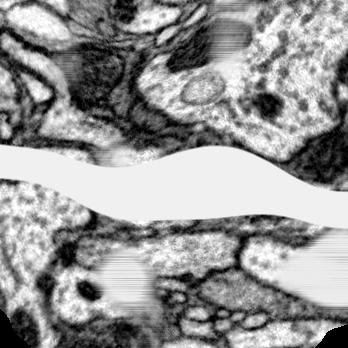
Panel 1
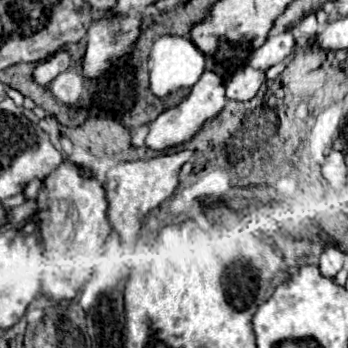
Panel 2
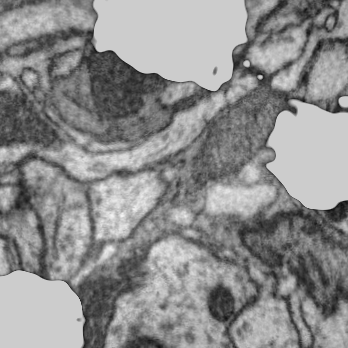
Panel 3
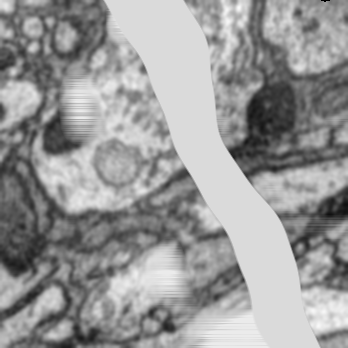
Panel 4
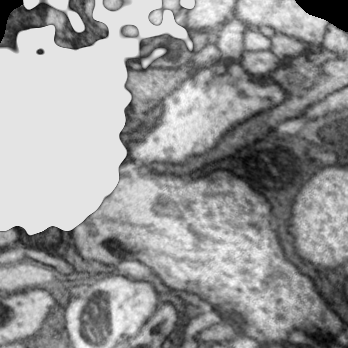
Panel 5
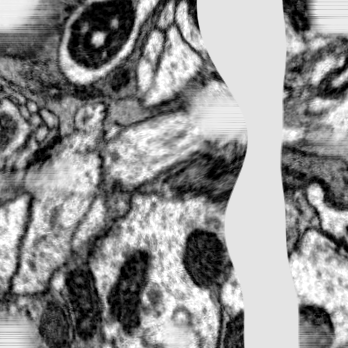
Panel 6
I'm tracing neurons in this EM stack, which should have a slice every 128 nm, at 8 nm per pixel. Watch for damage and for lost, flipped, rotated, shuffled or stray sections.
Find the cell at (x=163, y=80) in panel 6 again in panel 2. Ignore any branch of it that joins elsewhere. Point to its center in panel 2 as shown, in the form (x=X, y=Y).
(x=175, y=127)

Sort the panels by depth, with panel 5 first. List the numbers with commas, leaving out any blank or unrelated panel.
5, 4, 1, 6, 2, 3

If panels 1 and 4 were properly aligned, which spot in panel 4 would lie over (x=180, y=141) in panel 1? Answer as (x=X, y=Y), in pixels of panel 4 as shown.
(x=141, y=213)

